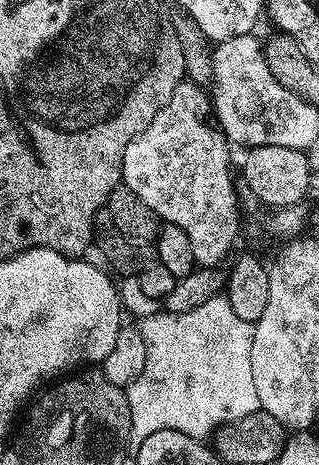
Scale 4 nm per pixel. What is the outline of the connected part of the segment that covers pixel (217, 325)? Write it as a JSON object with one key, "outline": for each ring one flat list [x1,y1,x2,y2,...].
{"outline":[[217,297,206,301,206,305,198,305,194,309,190,309,190,313,170,313,163,309,157,311,157,315,148,315,144,320,139,320,138,326,142,333,142,341,146,341,146,365,143,367,142,373,138,373,136,380,126,388,130,405,130,425,132,426,128,441,133,448,140,447,142,441,146,441,146,437,150,437,150,433,158,433,158,429,178,429,178,433,186,433,190,437,204,441,215,432,216,428,224,427,227,423,233,423,260,410,258,389,254,389,254,373,250,373,253,324,242,321,242,317,238,317,238,313,234,313,234,309,230,309,227,298]]}

